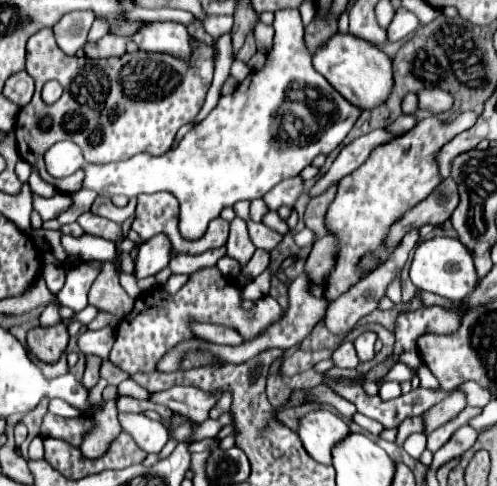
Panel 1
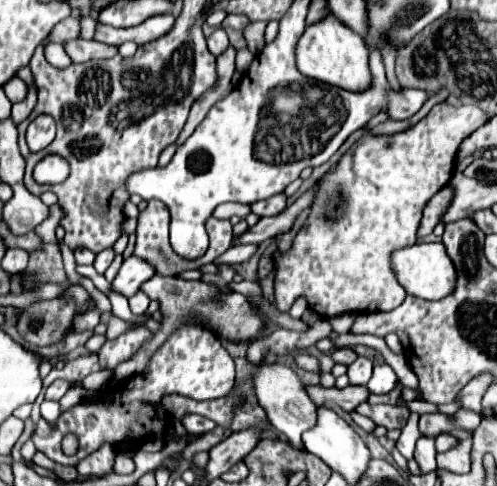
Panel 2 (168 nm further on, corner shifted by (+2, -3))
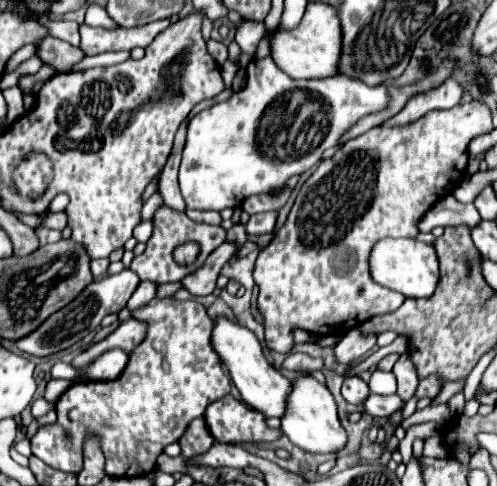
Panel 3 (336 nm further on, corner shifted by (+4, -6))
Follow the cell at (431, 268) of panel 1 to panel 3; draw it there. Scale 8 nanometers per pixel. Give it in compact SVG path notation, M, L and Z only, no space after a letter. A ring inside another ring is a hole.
M382 239L374 245L370 253L370 271L376 283L402 293L404 297L428 299L436 293L436 283L440 281L440 263L432 245L418 239Z

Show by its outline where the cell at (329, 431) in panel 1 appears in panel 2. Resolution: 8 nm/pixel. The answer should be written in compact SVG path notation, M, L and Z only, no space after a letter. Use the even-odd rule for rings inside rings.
M262 362L256 366L256 372L252 374L252 382L254 382L254 392L258 398L258 404L260 404L260 408L264 408L270 424L278 432L284 432L294 446L302 446L300 436L302 436L302 432L310 430L310 426L314 426L316 406L314 406L314 402L310 402L310 396L306 394L304 384L300 382L298 374L284 364Z

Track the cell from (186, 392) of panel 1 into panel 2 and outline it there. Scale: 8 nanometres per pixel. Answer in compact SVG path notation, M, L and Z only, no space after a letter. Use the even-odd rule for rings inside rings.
M190 414L190 416L184 416L182 418L182 424L184 428L190 432L190 434L206 434L210 430L216 428L216 422L206 418L206 416L198 416L198 414Z

